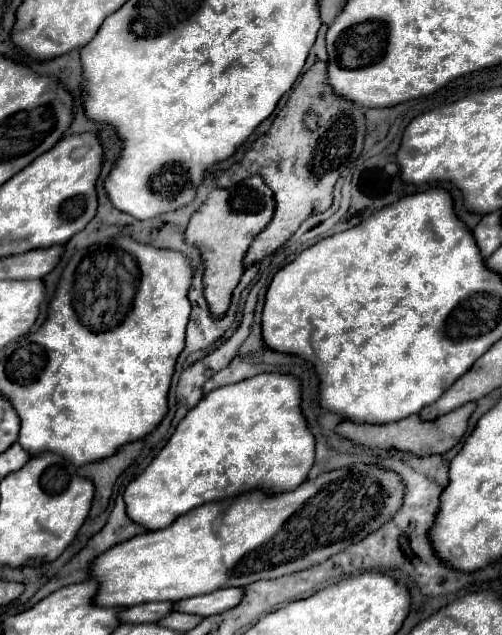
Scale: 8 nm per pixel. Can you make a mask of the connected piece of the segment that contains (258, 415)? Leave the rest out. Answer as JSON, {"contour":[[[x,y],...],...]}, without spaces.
{"contour":[[[261,373],[251,379],[219,387],[207,393],[177,425],[175,433],[147,469],[135,477],[123,493],[131,521],[153,531],[171,525],[179,515],[213,501],[259,489],[269,495],[291,491],[307,479],[315,459],[315,439],[309,433],[299,409],[299,381],[291,375]]]}

